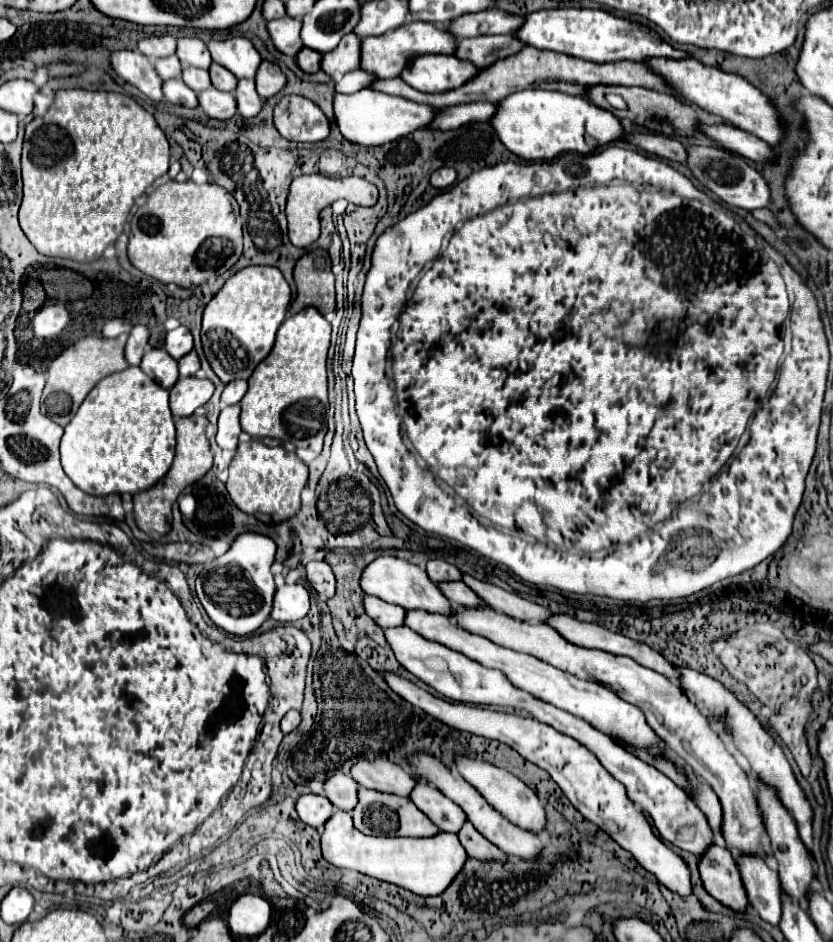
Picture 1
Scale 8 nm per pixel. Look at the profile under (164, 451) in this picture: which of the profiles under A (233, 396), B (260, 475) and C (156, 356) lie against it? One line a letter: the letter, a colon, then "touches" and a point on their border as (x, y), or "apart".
A: apart
B: apart
C: touches (152, 378)

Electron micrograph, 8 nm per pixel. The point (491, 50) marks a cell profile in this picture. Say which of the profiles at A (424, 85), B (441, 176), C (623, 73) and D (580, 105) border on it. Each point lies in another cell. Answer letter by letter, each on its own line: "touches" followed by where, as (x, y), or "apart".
A: touches (466, 61)
B: apart
C: touches (502, 58)
D: apart

